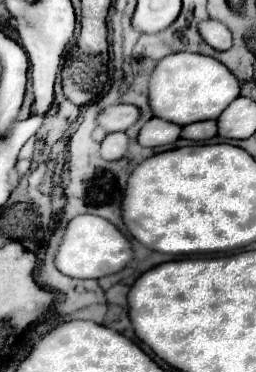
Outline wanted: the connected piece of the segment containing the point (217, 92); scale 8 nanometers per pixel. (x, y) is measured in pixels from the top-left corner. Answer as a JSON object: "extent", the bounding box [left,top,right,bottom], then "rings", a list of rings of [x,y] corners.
{"extent":[148,52,238,126],"rings":[[[176,52],[164,56],[156,64],[148,84],[148,102],[154,116],[174,122],[178,126],[200,120],[216,120],[218,114],[222,114],[222,110],[238,96],[238,78],[222,62],[194,52]]]}

